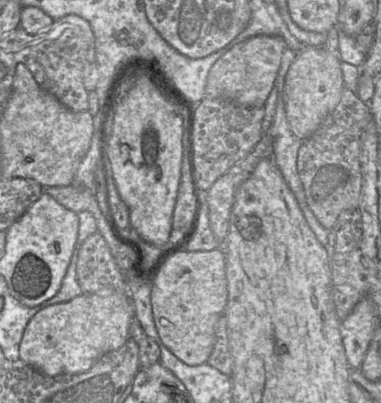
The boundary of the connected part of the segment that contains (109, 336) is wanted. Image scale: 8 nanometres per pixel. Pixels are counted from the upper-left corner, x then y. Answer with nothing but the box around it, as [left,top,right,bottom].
[19,290,133,377]

